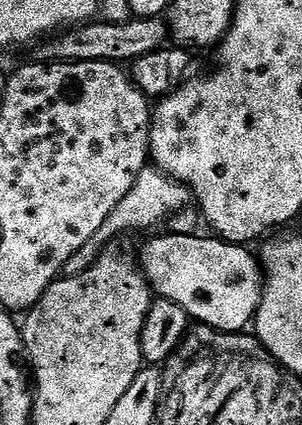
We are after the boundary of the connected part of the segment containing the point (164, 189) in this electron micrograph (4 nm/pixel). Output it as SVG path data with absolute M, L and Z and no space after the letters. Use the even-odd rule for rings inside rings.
M155 166L142 169L138 178L135 179L134 186L130 188L130 193L118 202L118 206L110 212L109 217L102 222L102 227L90 238L86 246L78 250L76 254L70 256L63 270L64 276L77 276L85 273L90 266L94 266L98 256L101 255L108 244L113 243L118 237L132 230L144 230L156 225L160 220L165 221L173 214L183 210L191 203L191 192L184 184L178 183L171 176L165 175Z

